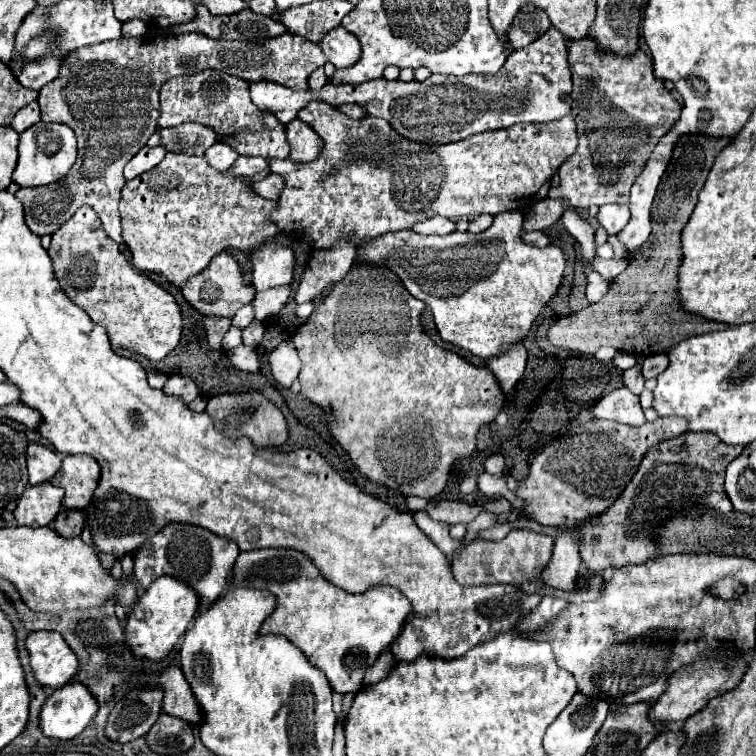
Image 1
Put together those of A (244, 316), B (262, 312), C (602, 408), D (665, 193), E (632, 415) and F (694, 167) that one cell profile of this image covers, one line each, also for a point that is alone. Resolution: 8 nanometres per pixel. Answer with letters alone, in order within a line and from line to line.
A
B
C E
D F

